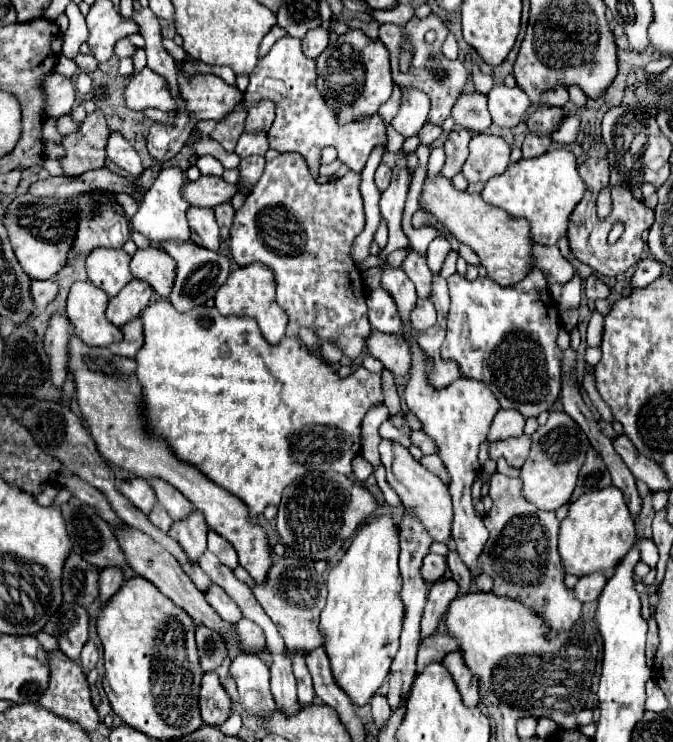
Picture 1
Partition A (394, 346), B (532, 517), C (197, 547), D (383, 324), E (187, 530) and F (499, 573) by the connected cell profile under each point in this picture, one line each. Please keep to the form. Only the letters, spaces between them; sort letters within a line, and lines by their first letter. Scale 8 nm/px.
A
B F
C E
D

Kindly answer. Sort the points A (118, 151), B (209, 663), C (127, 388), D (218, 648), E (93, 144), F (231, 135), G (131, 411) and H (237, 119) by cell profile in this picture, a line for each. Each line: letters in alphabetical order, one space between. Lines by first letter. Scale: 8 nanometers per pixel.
A
B D
C G
E
F H

